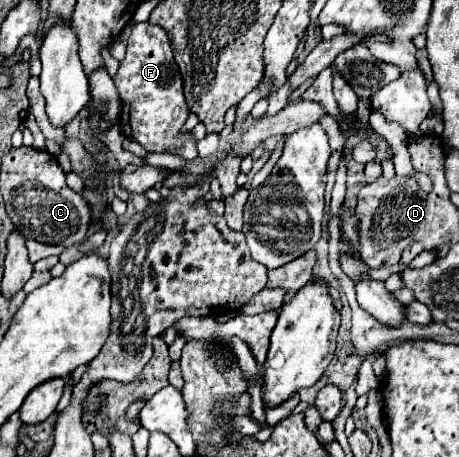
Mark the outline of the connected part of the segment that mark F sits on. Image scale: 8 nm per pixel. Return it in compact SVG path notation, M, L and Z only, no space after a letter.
M149 21L135 23L127 55L115 75L115 85L123 103L119 125L125 137L143 145L145 151L175 153L187 161L197 157L197 139L193 137L193 131L181 133L181 127L189 117L189 109L183 95L183 77L173 59L173 47L165 29L151 25Z

